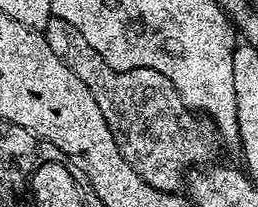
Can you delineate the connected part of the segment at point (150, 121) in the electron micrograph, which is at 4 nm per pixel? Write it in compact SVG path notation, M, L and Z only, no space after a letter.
M54 16L42 33L46 44L50 44L50 52L86 84L98 108L102 108L102 116L106 116L118 152L146 184L155 190L179 191L189 168L213 161L218 135L211 121L184 105L182 96L164 72L154 72L150 68L125 71L110 68L70 20Z

